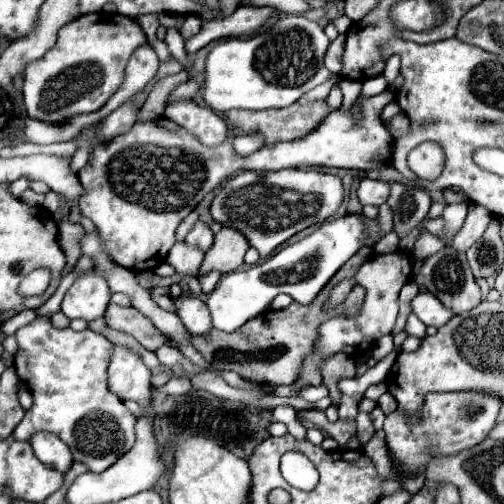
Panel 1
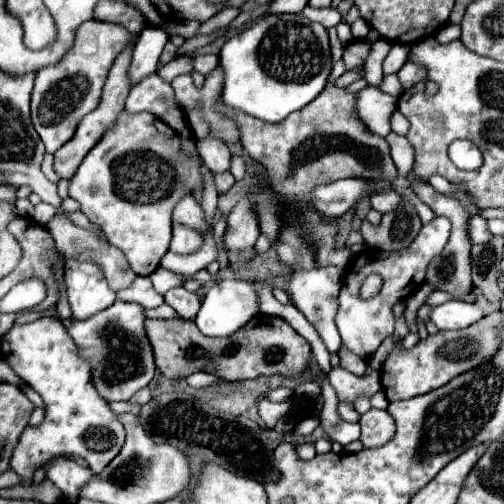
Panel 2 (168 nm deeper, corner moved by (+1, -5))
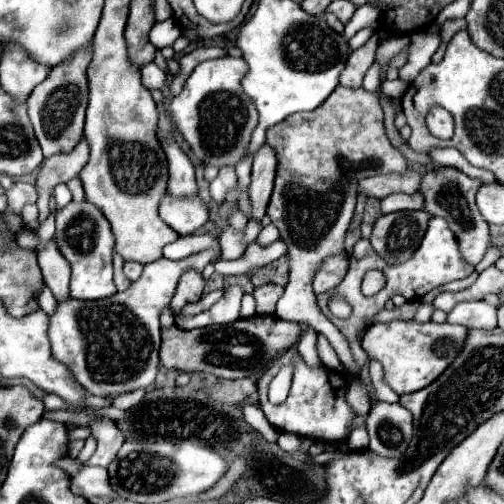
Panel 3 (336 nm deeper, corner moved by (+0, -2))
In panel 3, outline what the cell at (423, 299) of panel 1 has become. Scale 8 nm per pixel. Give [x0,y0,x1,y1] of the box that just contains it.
[447,302,497,328]

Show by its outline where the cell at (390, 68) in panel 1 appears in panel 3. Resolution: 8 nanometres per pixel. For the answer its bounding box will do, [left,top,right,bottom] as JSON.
[362,62,381,92]

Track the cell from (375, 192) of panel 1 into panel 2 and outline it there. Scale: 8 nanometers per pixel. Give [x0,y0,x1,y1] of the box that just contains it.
[370,191,402,213]

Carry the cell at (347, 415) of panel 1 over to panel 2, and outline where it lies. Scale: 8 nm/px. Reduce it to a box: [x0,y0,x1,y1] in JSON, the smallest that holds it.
[328,367,380,403]

